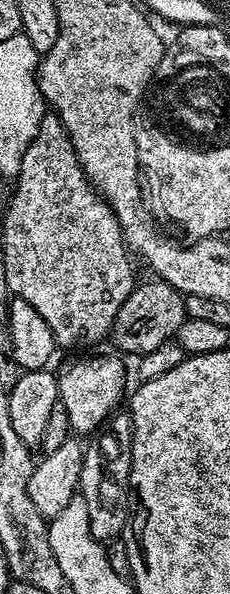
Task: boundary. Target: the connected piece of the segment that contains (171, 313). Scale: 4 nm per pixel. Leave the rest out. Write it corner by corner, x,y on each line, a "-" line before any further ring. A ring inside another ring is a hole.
150,278
144,282
136,283
135,289
125,298
121,310
117,310
117,318
113,322
109,333
120,353
140,358
149,351
154,351
163,343
169,343
176,339
177,334
183,328
183,323
188,323
187,302
184,293
176,290
164,280

